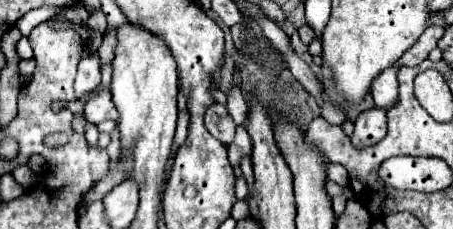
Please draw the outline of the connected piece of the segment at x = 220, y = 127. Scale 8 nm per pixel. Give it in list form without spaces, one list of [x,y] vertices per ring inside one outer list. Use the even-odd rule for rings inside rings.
[[[214,104],[210,106],[210,110],[206,112],[204,116],[206,120],[206,128],[212,136],[216,136],[220,142],[224,144],[230,144],[234,140],[234,134],[236,134],[236,124],[234,120],[230,118],[226,106],[222,104]]]

